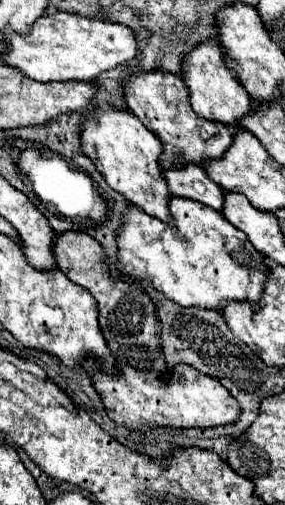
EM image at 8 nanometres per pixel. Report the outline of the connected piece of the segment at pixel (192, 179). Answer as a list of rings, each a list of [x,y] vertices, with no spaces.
[[[201,165],[165,171],[165,179],[175,195],[169,203],[175,229],[131,205],[117,233],[121,269],[127,275],[149,281],[159,293],[181,307],[221,311],[223,301],[257,303],[263,295],[269,267],[265,265],[265,255],[253,249],[247,235],[221,217],[225,191],[209,179]]]

